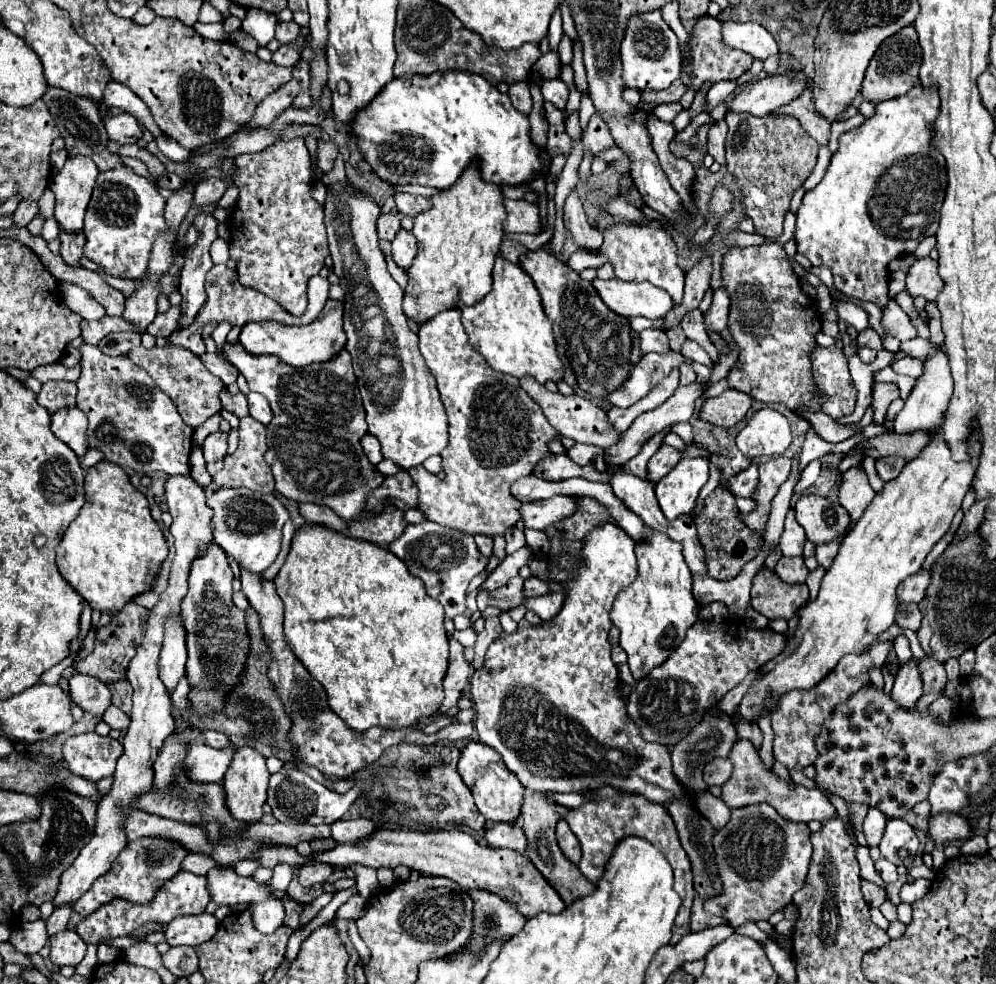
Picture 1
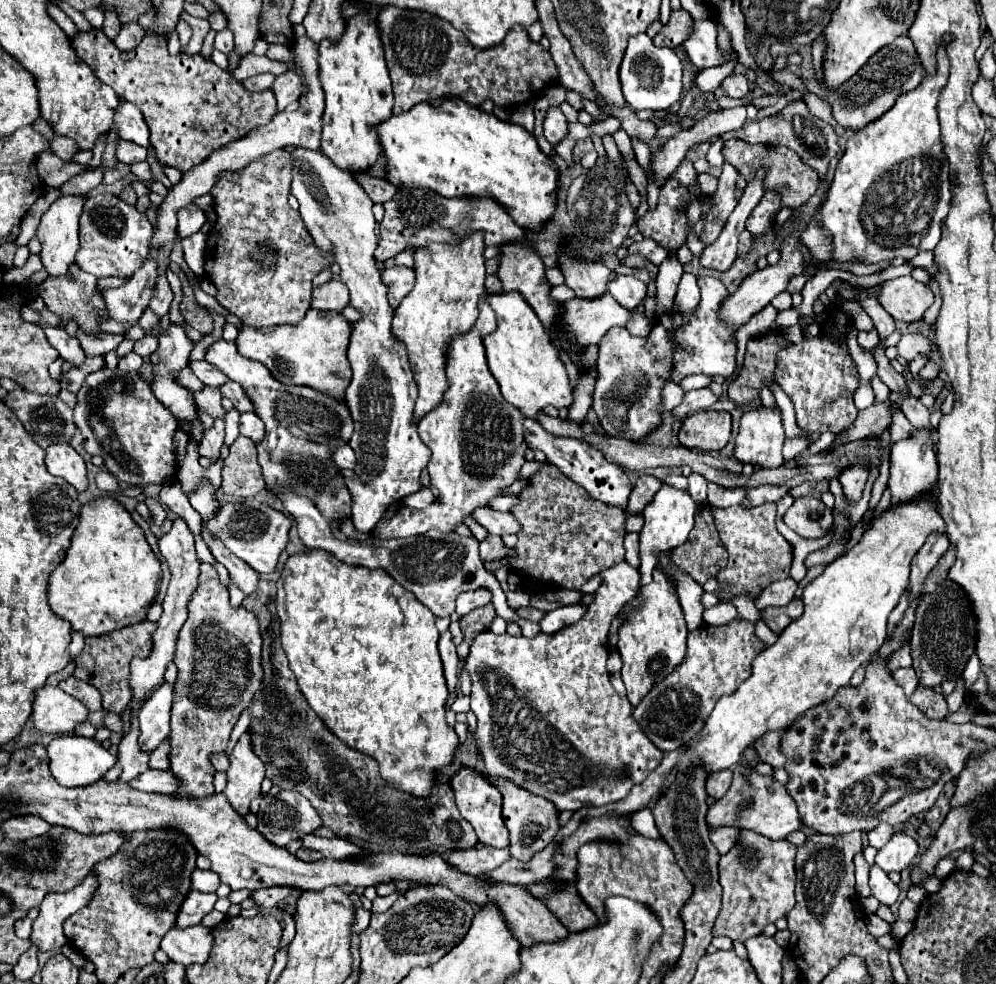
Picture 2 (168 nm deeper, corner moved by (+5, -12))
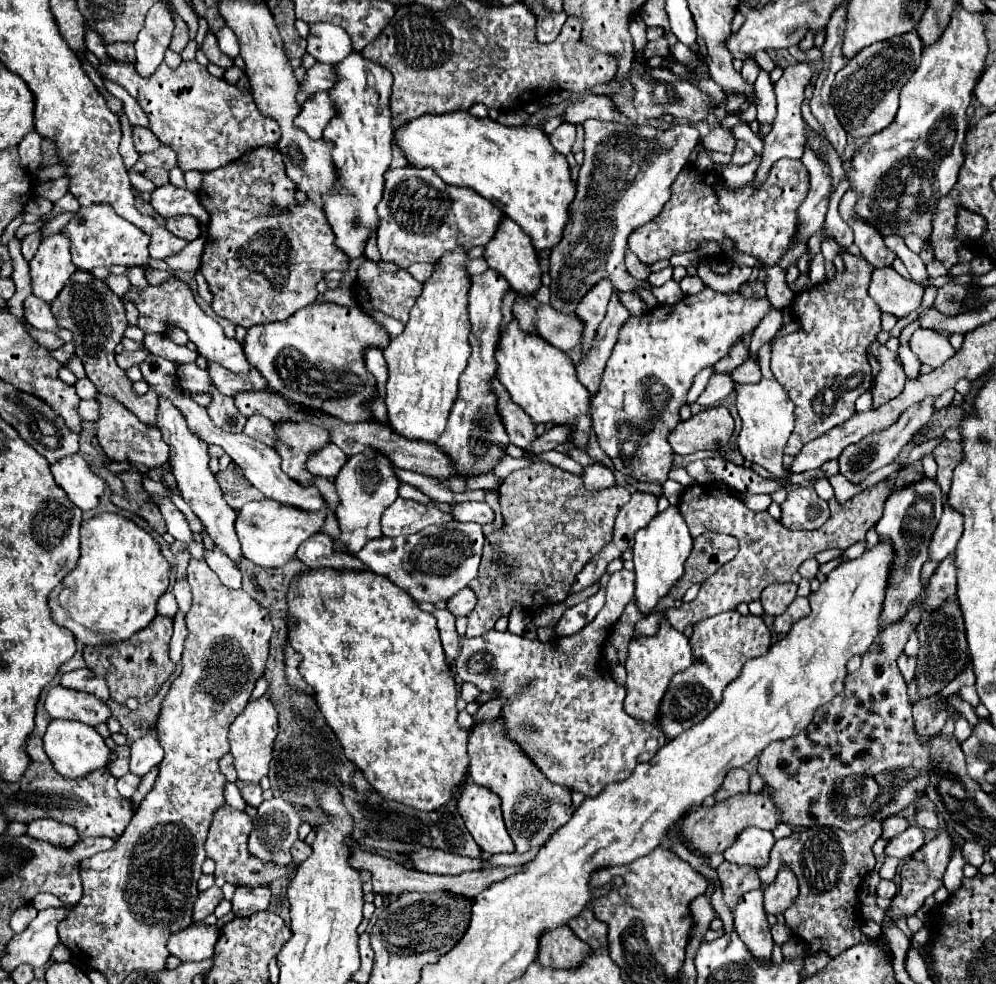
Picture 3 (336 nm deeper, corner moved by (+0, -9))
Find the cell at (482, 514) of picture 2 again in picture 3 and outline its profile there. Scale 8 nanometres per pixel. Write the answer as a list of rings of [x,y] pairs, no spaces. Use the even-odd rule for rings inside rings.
[[[463,502],[463,504],[453,504],[451,516],[461,522],[477,522],[477,524],[489,524],[493,522],[495,514],[489,508],[487,502]]]

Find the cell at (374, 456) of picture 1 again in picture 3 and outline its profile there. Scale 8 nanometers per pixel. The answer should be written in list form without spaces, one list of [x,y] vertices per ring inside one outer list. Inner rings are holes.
[[[327,444],[323,446],[319,452],[313,452],[307,458],[307,470],[313,476],[321,476],[321,478],[335,478],[339,468],[347,462],[347,456],[343,454],[343,450],[339,450],[335,444]]]

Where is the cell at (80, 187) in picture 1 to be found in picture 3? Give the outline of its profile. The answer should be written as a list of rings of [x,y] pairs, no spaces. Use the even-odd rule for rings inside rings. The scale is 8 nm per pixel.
[[[53,234],[41,240],[39,250],[29,262],[31,276],[31,294],[51,304],[61,288],[67,284],[71,274],[77,270],[71,262],[69,240],[63,234]]]

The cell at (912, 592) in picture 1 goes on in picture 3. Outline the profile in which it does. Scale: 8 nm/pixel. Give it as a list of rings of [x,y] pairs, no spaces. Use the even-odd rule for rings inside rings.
[[[945,502],[943,516],[929,546],[931,560],[941,562],[945,556],[949,556],[955,550],[955,544],[959,542],[961,534],[963,534],[963,514]]]

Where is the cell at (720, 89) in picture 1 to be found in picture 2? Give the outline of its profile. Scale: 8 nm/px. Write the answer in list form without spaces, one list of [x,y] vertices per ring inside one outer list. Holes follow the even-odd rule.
[[[730,75],[730,77],[726,77],[726,79],[722,81],[720,89],[722,89],[728,97],[742,99],[742,97],[748,93],[750,85],[748,85],[748,81],[746,81],[744,75]]]

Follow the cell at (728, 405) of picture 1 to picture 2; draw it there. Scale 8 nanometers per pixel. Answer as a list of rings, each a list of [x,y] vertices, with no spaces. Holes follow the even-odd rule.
[[[700,411],[692,413],[682,421],[678,433],[680,445],[698,447],[702,451],[724,449],[730,441],[732,417],[728,411]]]

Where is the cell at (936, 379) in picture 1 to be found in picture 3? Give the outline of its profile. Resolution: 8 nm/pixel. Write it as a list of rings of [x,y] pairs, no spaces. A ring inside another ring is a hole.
[[[923,478],[921,482],[897,490],[885,502],[885,512],[875,524],[875,532],[881,540],[889,540],[891,548],[895,550],[895,564],[891,566],[891,576],[887,578],[887,598],[883,602],[883,616],[881,616],[881,630],[899,622],[909,608],[917,604],[921,596],[923,582],[921,582],[921,568],[929,560],[929,542],[939,524],[943,512],[943,496],[941,488],[935,480]]]

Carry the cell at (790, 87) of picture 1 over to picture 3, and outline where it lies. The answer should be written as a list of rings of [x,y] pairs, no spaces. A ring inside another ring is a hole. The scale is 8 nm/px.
[[[585,120],[583,128],[585,128],[585,150],[583,150],[585,162],[579,170],[577,194],[575,194],[575,200],[569,210],[571,220],[565,228],[563,240],[551,250],[551,256],[549,256],[551,306],[557,312],[563,312],[569,316],[575,314],[573,304],[579,304],[583,294],[587,294],[603,278],[611,280],[611,284],[621,292],[627,292],[627,290],[639,286],[639,280],[627,272],[625,262],[623,262],[627,238],[635,228],[651,222],[663,210],[663,206],[671,198],[673,180],[687,166],[689,154],[695,150],[695,146],[699,142],[699,132],[691,124],[675,124],[667,130],[661,130],[661,128],[653,128],[649,124],[645,124],[645,126],[633,124],[633,126],[621,128],[619,122]]]

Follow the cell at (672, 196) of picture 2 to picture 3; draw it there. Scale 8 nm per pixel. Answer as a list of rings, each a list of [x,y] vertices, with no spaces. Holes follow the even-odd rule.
[[[781,158],[771,166],[767,180],[759,188],[753,188],[751,182],[741,188],[729,188],[719,172],[699,172],[689,164],[675,178],[671,192],[673,196],[663,212],[629,236],[629,250],[643,264],[655,264],[673,254],[699,250],[705,242],[723,244],[729,238],[737,252],[749,254],[765,266],[775,266],[779,256],[791,246],[791,240],[795,240],[797,210],[809,192],[809,176],[801,160]]]

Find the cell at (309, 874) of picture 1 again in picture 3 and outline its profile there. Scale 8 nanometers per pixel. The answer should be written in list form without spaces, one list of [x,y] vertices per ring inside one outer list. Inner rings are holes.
[[[237,888],[233,894],[233,914],[235,916],[251,916],[257,910],[267,910],[271,900],[271,890],[269,888]]]

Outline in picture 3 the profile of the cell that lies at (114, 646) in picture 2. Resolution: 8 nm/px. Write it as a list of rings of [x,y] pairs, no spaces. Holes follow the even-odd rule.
[[[159,614],[147,628],[139,630],[125,642],[85,646],[83,658],[87,662],[87,668],[91,668],[95,674],[107,680],[111,700],[125,702],[127,698],[135,698],[137,702],[145,704],[159,692],[159,686],[167,682],[175,672],[175,664],[169,658],[171,634],[173,634],[173,620],[169,616]]]

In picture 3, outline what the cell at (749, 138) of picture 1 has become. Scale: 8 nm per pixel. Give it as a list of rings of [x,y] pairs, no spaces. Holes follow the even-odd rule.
[[[715,126],[705,138],[701,138],[701,144],[705,150],[711,152],[723,152],[723,154],[731,154],[735,148],[735,138],[731,136],[731,130],[725,126]]]

